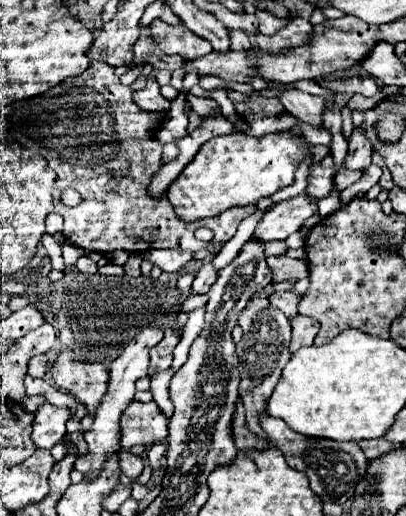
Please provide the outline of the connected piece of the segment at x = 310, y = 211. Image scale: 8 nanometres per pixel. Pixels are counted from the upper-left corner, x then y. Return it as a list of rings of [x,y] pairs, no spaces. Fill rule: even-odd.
[[[305,193],[287,201],[273,205],[257,223],[251,239],[267,243],[267,241],[283,241],[291,233],[299,231],[301,225],[317,213],[317,201],[309,199]]]

